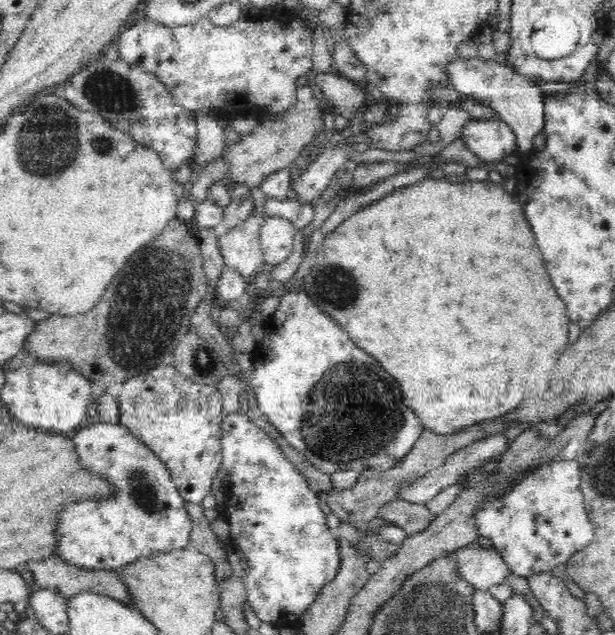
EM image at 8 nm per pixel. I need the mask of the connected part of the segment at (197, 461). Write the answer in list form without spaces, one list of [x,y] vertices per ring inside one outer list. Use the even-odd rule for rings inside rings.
[[[163,363],[144,373],[132,375],[114,387],[118,401],[119,422],[163,462],[172,481],[186,502],[202,504],[210,493],[213,479],[222,467],[221,424],[224,417],[222,395],[217,385],[200,383],[186,377],[174,365]]]

